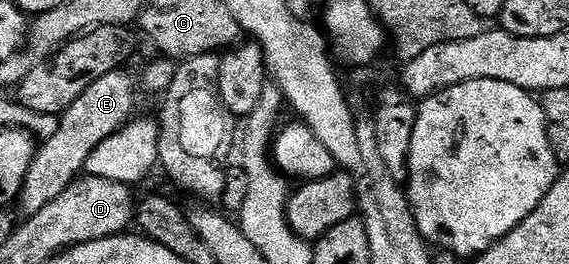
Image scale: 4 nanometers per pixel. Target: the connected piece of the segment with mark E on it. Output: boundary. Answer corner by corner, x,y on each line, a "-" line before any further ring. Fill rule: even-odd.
120,68
101,76
101,80
93,80
93,84
89,84
89,88
85,88
85,92
81,92
81,96
77,96
77,100
58,115
59,129
36,149
35,159
31,161
19,190
17,207
23,216
41,212
45,204
53,204
53,200
57,200
57,196
61,196
61,192
65,192
65,188
84,173
86,160
93,150
136,117
135,105
139,98
135,95
135,78
125,70

